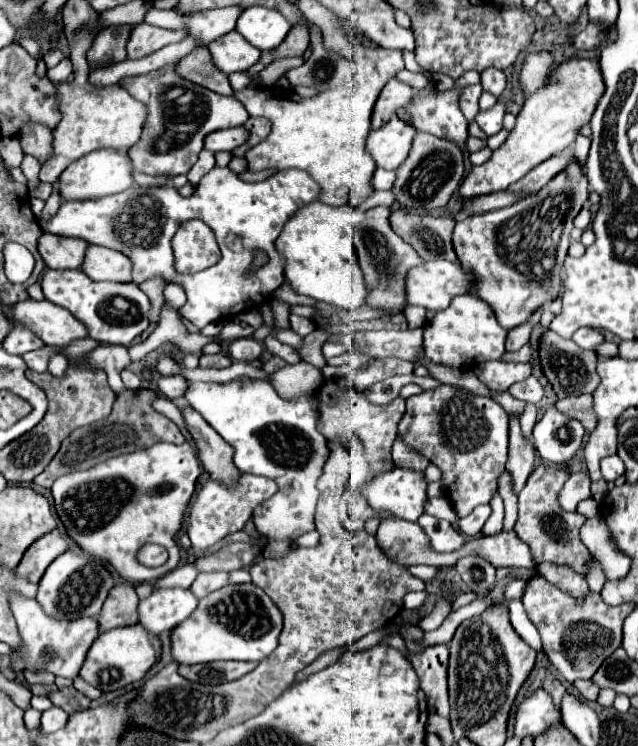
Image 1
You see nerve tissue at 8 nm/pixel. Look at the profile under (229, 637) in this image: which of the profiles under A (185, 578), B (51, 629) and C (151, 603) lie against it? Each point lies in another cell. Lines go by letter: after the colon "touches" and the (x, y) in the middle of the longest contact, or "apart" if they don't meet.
A: apart
B: apart
C: touches (186, 616)

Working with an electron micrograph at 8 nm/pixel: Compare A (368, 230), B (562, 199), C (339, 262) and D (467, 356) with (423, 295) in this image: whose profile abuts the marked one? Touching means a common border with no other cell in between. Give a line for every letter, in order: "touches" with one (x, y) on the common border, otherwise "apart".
A: touches (404, 281)
B: touches (469, 273)
C: apart
D: touches (451, 299)

